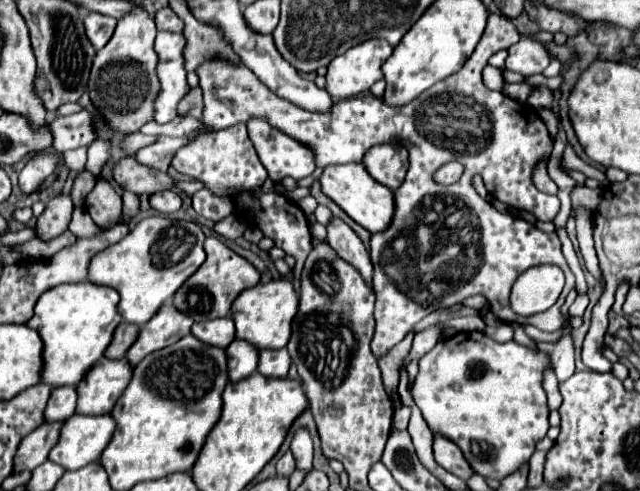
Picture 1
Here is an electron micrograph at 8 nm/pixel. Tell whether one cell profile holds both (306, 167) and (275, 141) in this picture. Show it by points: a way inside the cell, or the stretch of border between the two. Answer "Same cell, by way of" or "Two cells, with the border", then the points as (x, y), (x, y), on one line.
Same cell, by way of (290, 155)

